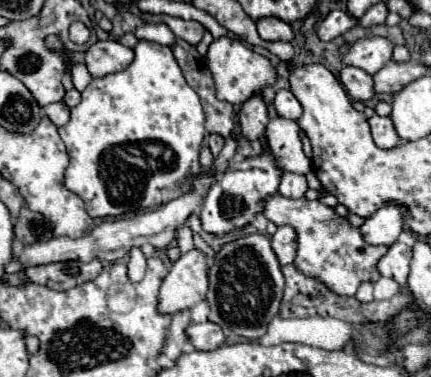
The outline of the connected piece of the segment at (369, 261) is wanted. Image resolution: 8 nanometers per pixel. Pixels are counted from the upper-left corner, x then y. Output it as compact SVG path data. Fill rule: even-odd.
M279 193L271 195L265 201L263 215L273 221L277 227L289 225L297 233L297 257L293 265L305 273L305 277L313 277L321 281L325 287L329 287L337 295L353 297L357 293L357 287L365 281L375 283L381 275L377 271L379 259L387 253L385 245L369 245L363 241L357 227L349 223L349 219L339 217L333 207L321 203L321 201L309 201L309 199L287 199Z

